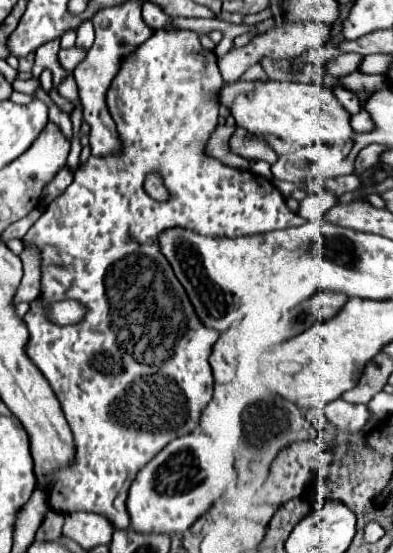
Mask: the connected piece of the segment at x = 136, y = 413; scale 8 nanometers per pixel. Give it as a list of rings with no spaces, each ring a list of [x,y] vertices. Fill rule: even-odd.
[[[164,29],[154,31],[154,37],[150,37],[150,41],[146,41],[146,45],[142,45],[142,49],[138,49],[138,53],[134,53],[134,57],[128,57],[124,61],[124,65],[118,73],[118,79],[112,81],[112,87],[108,91],[108,109],[110,109],[110,115],[116,123],[116,131],[118,131],[118,137],[122,143],[120,153],[116,157],[90,157],[84,165],[80,165],[78,171],[74,173],[72,185],[46,207],[46,211],[40,215],[40,219],[30,227],[30,231],[22,239],[24,243],[34,243],[42,253],[42,293],[36,301],[30,303],[30,311],[24,315],[24,321],[30,331],[30,341],[26,345],[26,349],[28,349],[26,353],[30,355],[32,363],[42,371],[42,375],[48,379],[52,391],[56,393],[60,407],[66,415],[66,421],[72,429],[74,441],[76,441],[76,463],[72,467],[68,467],[60,475],[60,479],[56,473],[56,483],[48,489],[50,507],[58,513],[92,511],[92,513],[100,513],[100,515],[108,517],[116,529],[130,527],[130,517],[126,511],[126,497],[128,497],[128,489],[130,489],[130,483],[134,481],[136,473],[156,453],[160,453],[164,449],[164,445],[168,445],[174,437],[192,433],[200,423],[200,415],[202,415],[204,407],[212,401],[214,377],[212,377],[212,369],[208,365],[208,357],[210,357],[212,345],[216,343],[220,333],[214,333],[214,329],[202,327],[198,317],[194,317],[194,309],[188,301],[184,287],[180,285],[170,263],[166,261],[166,257],[160,251],[158,235],[166,229],[182,227],[182,229],[190,229],[190,231],[194,231],[198,235],[206,235],[206,237],[246,237],[246,235],[288,229],[288,227],[298,225],[298,213],[292,213],[286,207],[282,193],[270,181],[266,181],[264,177],[260,177],[256,173],[228,167],[206,153],[206,141],[218,125],[216,93],[222,83],[224,81],[222,81],[222,75],[220,75],[220,69],[216,63],[216,55],[208,55],[208,51],[200,45],[200,39],[196,33],[186,31],[186,29],[182,29],[182,31],[164,31]],[[150,169],[158,169],[158,173],[164,175],[166,187],[174,195],[172,201],[160,203],[160,201],[154,201],[146,195],[146,191],[142,189],[142,181],[146,179],[146,173],[150,173]],[[62,299],[88,299],[88,317],[84,317],[82,321],[78,321],[74,325],[64,325],[64,327],[50,323],[44,315],[44,303],[54,303],[54,301],[62,301]]]

